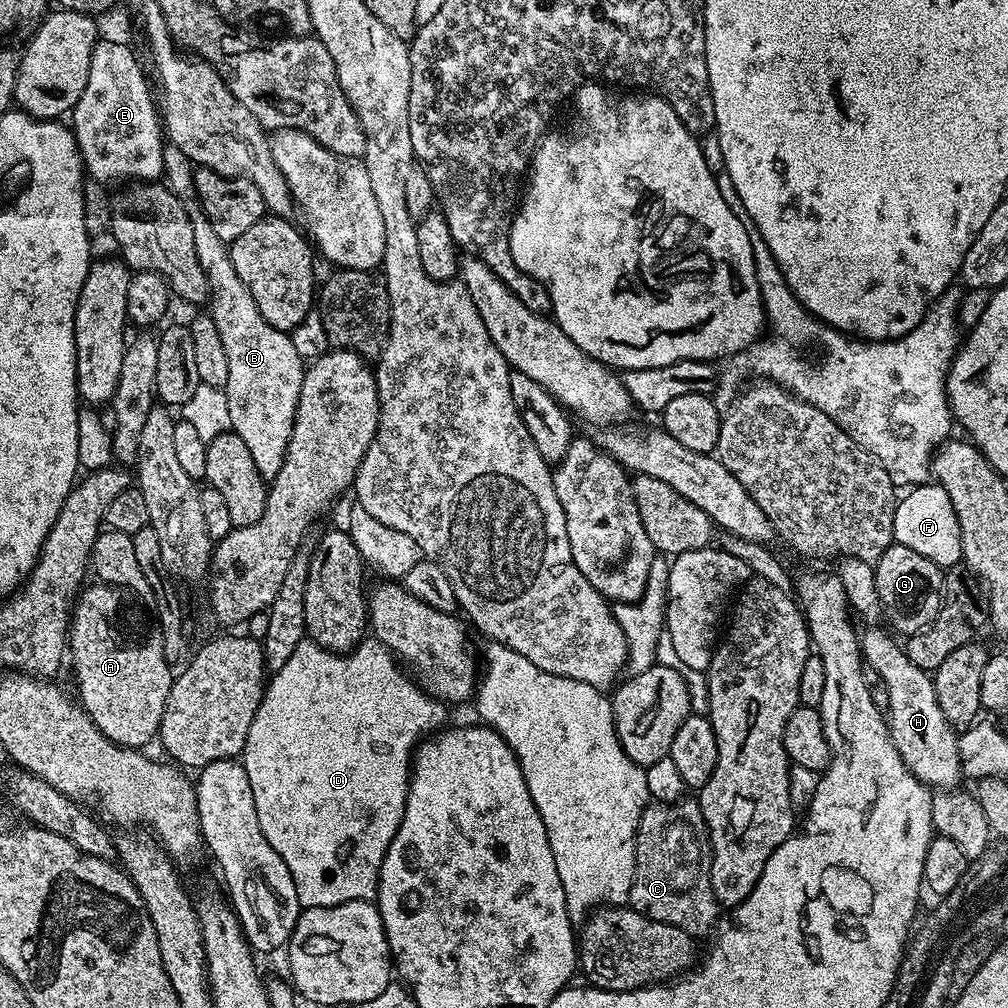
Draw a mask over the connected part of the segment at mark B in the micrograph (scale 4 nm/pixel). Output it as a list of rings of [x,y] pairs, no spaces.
[[[193,211],[191,217],[198,262],[208,275],[210,315],[214,326],[218,326],[218,334],[222,334],[226,358],[230,362],[230,375],[222,389],[230,410],[230,428],[246,442],[254,466],[258,466],[258,474],[262,474],[265,482],[270,482],[278,470],[282,470],[286,458],[306,360],[294,350],[289,333],[270,326],[270,322],[262,318],[258,302],[254,302],[246,282],[242,282],[238,270],[234,270],[229,245],[214,234],[214,226],[210,226],[203,212]]]

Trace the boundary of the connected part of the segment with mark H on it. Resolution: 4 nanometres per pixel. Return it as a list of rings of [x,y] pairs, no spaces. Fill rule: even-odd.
[[[880,626],[863,629],[860,651],[863,663],[871,671],[872,668],[876,671],[877,678],[888,691],[886,719],[894,746],[906,766],[922,783],[936,790],[951,789],[961,783],[959,780],[962,777],[957,729],[946,722],[946,714],[942,714],[942,706],[938,706],[938,694],[934,694],[932,676],[910,662],[895,635],[887,636],[876,627]]]

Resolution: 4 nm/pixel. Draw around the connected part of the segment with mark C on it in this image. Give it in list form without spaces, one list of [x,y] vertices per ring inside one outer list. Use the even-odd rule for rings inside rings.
[[[688,799],[652,802],[645,808],[636,831],[636,873],[630,886],[628,904],[646,918],[678,926],[678,930],[686,930],[686,934],[693,938],[701,938],[704,935],[707,937],[717,927],[722,908],[717,904],[716,895],[710,886],[712,844],[708,841],[708,827],[702,818],[699,803],[695,799]]]

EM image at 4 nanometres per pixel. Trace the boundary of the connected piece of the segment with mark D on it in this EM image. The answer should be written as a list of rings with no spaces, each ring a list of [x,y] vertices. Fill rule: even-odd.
[[[306,638],[296,647],[294,654],[290,654],[286,666],[271,673],[264,689],[264,697],[258,706],[258,714],[254,722],[250,722],[250,734],[246,734],[242,763],[246,770],[246,778],[250,778],[254,807],[258,810],[258,826],[262,826],[262,834],[266,834],[266,842],[274,846],[278,858],[286,862],[286,870],[290,870],[290,878],[294,878],[294,886],[298,890],[301,909],[338,906],[351,900],[376,899],[382,858],[386,856],[386,850],[404,817],[408,777],[412,774],[413,749],[421,740],[445,727],[444,719],[448,716],[447,710],[449,711],[436,697],[428,695],[407,671],[400,672],[399,667],[401,668],[401,665],[397,657],[393,656],[382,641],[375,638],[365,638],[351,652],[343,654],[326,650]]]

